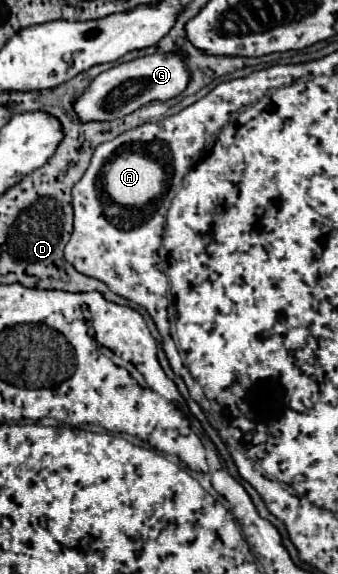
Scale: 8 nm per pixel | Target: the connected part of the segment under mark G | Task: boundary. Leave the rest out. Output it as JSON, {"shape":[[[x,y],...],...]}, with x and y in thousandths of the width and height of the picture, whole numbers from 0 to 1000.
{"shape":[[[453,92],[429,99],[405,99],[382,110],[358,110],[328,117],[322,124],[305,124],[287,131],[263,152],[222,172],[216,193],[228,197],[228,207],[240,214],[269,211],[340,211],[358,207],[411,186],[447,179],[447,176],[494,176],[506,169],[524,169],[559,141],[559,127],[547,120],[547,110],[536,96],[524,92]]]}

